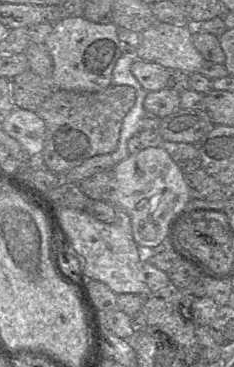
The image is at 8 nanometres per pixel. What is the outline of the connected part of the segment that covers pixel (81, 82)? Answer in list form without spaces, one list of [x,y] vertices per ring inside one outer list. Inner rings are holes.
[[[83,16],[65,18],[54,23],[44,45],[53,60],[51,84],[54,89],[98,92],[112,85],[112,73],[121,56],[118,27],[113,22],[99,24]]]

